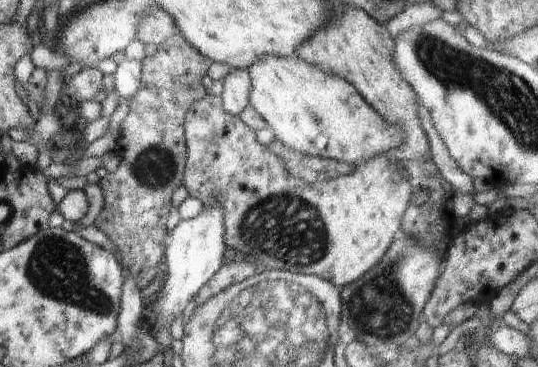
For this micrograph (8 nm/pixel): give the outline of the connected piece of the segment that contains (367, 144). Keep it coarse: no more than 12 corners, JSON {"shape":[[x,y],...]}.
{"shape":[[296,55],[248,67],[282,145],[354,166],[402,145],[343,77]]}

